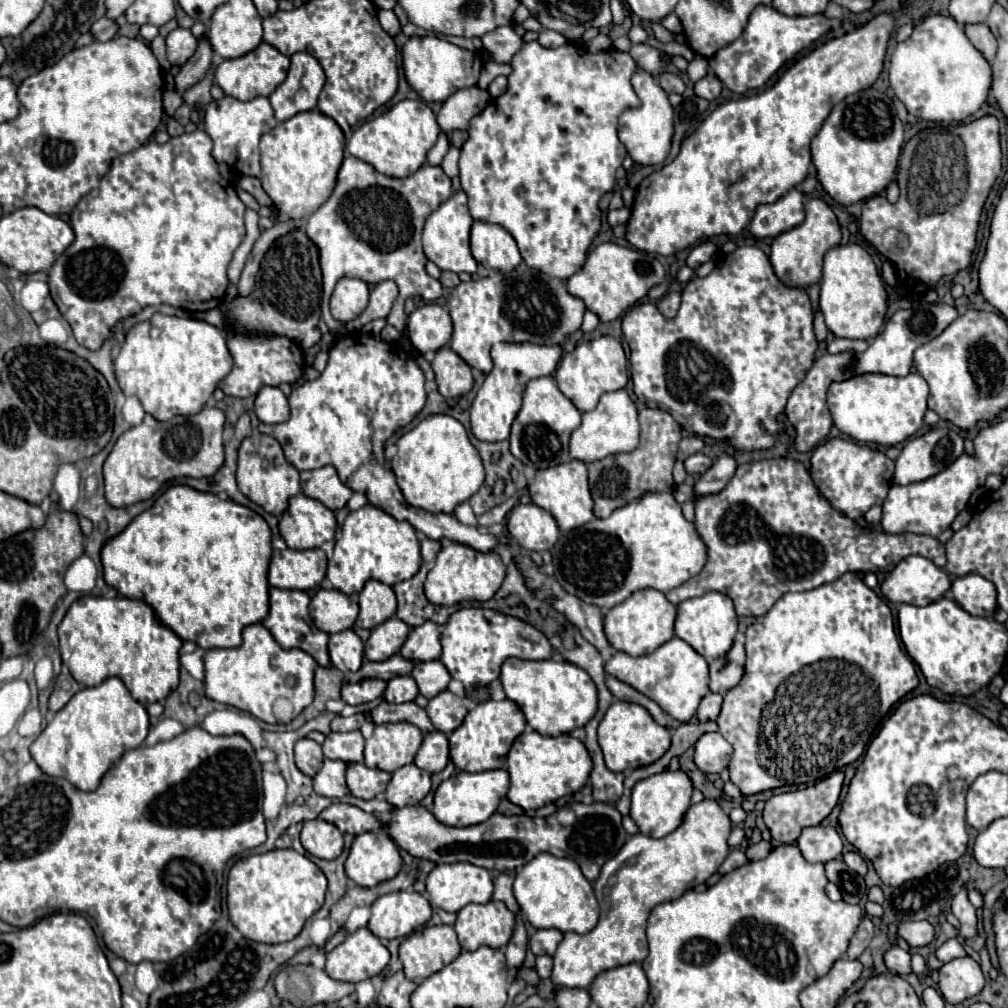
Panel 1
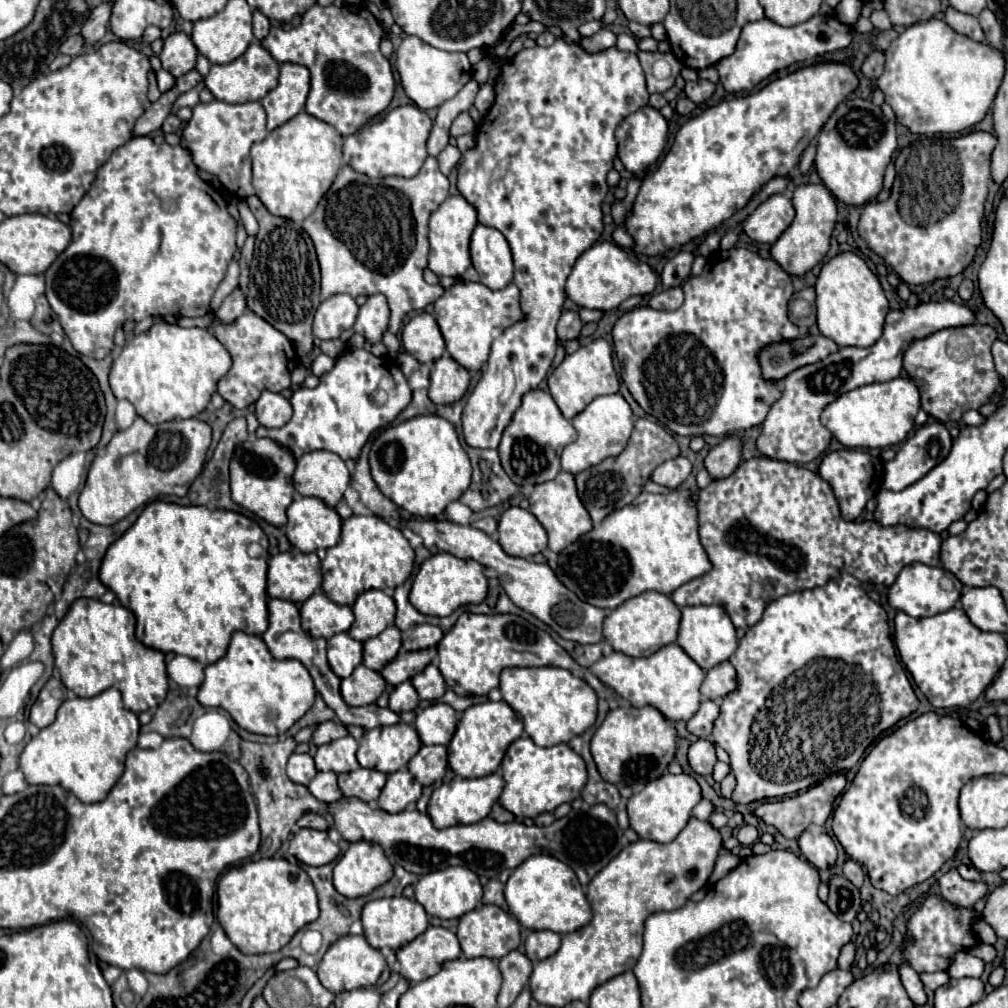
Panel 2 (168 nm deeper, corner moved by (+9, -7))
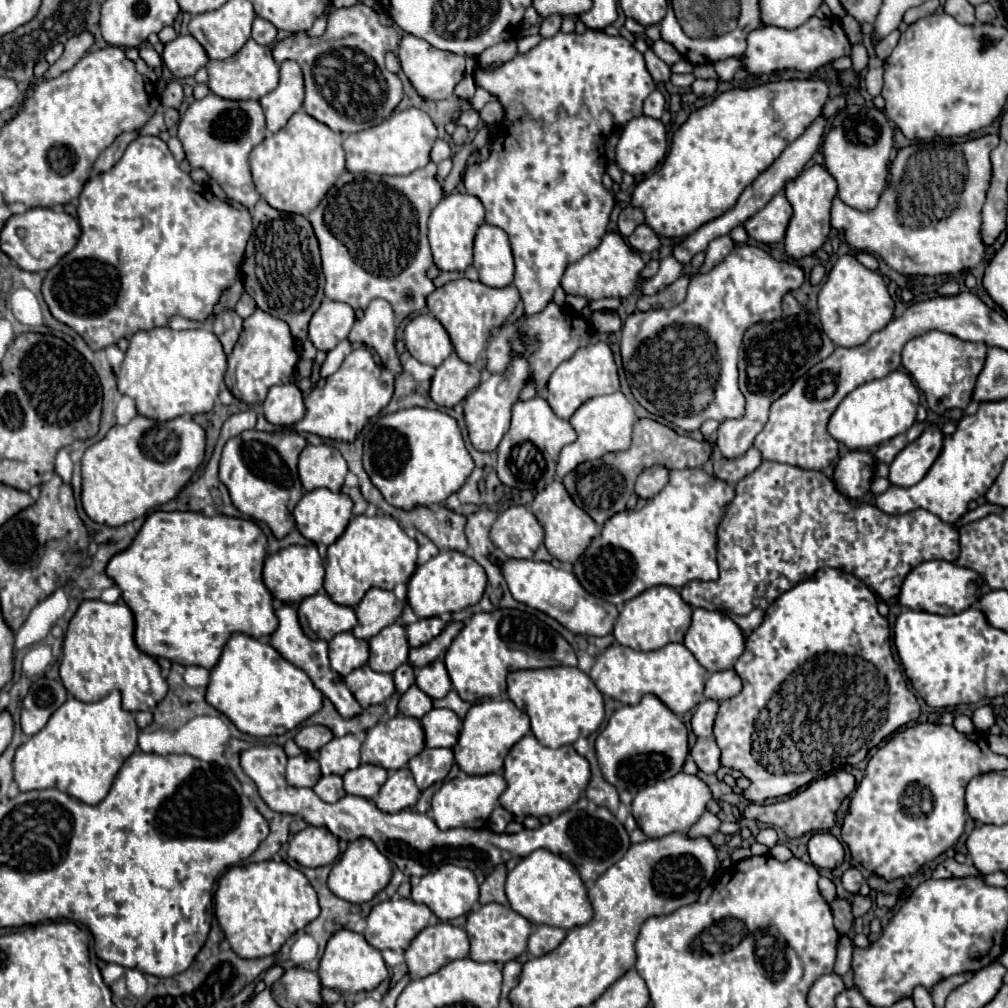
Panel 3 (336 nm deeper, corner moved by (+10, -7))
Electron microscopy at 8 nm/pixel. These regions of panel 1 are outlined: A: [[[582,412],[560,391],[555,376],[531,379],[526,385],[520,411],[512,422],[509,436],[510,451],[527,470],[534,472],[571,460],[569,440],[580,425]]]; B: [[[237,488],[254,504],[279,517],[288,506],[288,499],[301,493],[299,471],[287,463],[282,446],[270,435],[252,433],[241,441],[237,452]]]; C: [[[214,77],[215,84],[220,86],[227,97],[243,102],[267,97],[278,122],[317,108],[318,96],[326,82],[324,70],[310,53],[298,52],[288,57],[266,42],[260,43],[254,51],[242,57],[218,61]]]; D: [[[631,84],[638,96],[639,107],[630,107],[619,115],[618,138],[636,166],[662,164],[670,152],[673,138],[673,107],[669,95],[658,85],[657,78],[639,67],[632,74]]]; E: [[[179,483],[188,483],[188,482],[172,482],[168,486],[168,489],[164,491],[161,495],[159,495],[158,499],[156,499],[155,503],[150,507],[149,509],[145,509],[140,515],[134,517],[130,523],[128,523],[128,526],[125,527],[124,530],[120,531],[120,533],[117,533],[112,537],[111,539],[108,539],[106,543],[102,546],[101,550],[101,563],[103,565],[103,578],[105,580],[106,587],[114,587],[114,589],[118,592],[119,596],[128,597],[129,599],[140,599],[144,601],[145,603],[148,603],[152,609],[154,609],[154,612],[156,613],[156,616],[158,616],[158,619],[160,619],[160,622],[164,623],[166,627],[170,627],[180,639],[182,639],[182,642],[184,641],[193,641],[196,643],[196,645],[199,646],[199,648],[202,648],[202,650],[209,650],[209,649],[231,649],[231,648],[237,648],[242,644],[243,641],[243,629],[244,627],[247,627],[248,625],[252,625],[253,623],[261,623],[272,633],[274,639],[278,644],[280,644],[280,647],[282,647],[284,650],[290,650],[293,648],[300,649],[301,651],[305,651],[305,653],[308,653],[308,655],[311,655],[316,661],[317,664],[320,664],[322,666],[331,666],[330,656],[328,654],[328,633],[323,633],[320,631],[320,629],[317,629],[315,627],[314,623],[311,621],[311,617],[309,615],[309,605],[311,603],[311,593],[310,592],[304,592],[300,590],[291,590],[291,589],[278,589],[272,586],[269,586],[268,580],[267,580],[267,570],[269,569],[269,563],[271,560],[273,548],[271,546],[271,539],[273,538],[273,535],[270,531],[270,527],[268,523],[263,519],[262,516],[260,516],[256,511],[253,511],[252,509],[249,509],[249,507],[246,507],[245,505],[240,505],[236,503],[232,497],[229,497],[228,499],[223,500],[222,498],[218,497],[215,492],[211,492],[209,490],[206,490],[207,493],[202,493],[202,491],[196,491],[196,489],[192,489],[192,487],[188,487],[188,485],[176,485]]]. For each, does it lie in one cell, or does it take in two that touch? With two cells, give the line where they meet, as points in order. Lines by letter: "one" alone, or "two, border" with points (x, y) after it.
A: one
B: one
C: two, border (289, 57), (290, 64), (285, 78), (267, 98)
D: one
E: two, border (269, 586), (267, 609), (262, 621)

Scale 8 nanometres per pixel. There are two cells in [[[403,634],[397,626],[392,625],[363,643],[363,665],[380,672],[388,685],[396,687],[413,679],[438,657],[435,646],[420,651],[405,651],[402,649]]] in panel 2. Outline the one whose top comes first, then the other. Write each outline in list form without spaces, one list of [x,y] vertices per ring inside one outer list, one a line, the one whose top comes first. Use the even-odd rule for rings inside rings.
[[[388,626],[374,638],[363,643],[363,665],[377,672],[389,664],[402,649],[403,632],[397,626]]]
[[[437,647],[421,649],[420,651],[405,651],[400,649],[397,656],[380,671],[388,685],[397,685],[424,670],[429,663],[435,662],[438,657]]]

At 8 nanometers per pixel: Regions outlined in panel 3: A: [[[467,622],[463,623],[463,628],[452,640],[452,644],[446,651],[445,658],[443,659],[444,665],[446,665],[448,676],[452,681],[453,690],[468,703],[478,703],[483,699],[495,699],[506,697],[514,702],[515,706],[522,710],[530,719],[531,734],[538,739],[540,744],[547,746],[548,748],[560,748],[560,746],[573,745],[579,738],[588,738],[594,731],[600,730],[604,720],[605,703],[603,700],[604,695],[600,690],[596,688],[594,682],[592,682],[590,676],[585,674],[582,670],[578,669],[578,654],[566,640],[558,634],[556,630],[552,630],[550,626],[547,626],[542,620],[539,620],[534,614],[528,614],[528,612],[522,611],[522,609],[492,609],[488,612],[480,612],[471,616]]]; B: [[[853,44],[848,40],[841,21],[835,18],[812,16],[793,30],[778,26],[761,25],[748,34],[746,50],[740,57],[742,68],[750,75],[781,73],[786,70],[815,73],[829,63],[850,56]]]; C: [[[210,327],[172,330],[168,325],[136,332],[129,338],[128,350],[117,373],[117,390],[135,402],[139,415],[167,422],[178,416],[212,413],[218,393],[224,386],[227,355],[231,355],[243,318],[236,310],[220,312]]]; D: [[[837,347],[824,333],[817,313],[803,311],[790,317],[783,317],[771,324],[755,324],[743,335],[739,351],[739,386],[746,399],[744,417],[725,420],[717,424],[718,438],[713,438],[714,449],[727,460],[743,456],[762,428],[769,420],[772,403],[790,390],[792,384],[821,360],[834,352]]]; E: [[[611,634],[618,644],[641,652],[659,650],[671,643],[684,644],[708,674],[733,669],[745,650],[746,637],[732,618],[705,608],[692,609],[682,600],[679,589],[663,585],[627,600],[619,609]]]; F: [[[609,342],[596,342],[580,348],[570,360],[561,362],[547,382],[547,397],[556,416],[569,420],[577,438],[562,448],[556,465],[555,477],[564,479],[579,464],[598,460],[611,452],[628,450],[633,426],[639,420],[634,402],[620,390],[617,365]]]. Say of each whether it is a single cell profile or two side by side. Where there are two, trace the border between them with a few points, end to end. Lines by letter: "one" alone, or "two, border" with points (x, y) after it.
A: two, border (576, 667), (555, 665), (512, 670), (506, 675), (505, 696)
B: one
C: two, border (211, 327), (211, 330), (227, 354)
D: one
E: two, border (692, 609), (689, 625), (681, 643)
F: two, border (619, 391), (595, 395), (588, 399), (569, 419)

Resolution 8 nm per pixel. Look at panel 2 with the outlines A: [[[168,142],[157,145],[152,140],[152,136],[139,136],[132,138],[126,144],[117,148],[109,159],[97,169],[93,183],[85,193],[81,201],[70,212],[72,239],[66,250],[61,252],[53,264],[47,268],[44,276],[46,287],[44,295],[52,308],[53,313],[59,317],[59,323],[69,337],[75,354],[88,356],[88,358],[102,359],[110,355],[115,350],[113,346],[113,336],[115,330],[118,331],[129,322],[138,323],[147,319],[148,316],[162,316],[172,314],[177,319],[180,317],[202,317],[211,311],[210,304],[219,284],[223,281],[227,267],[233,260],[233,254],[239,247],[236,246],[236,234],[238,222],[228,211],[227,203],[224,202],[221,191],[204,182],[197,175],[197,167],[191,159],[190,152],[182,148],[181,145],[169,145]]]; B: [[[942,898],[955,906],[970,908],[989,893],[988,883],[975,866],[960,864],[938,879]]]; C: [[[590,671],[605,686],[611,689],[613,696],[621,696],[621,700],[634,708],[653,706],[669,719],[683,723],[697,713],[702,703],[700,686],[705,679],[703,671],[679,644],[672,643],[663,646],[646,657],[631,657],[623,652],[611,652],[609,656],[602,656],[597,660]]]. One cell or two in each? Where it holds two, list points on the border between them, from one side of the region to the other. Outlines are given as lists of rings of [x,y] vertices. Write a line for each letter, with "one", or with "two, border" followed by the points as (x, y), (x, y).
A: one
B: two, border (956, 869), (966, 879), (981, 879)
C: one

